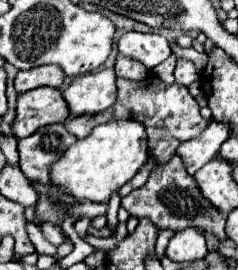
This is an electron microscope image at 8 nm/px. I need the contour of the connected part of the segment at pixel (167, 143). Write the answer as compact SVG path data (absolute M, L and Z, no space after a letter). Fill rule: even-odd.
M149 77L143 81L129 81L129 79L119 79L119 97L117 103L113 107L109 107L105 113L97 113L97 115L85 115L85 117L69 117L65 121L65 129L69 133L73 133L77 139L83 139L91 133L91 129L99 123L107 123L111 119L135 119L141 121L147 129L147 137L149 137L149 151L155 155L157 163L167 163L177 147L183 141L195 139L199 137L205 127L207 121L203 121L203 117L199 115L199 105L195 101L195 97L187 91L187 87L183 85L165 85L161 79L157 77Z

